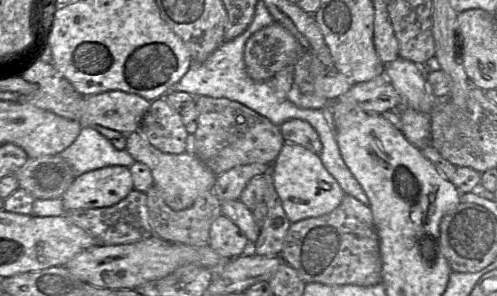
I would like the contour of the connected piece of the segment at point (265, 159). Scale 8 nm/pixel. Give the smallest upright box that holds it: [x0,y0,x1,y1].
[194,98,285,176]

